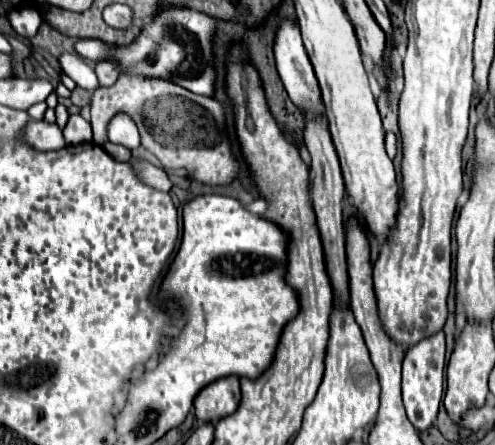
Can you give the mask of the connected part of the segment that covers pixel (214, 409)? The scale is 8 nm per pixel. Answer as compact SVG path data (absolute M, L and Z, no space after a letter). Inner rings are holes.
M228 376L228 380L216 380L216 384L208 384L202 388L194 400L196 418L202 422L218 422L220 418L232 414L240 404L240 384L236 376Z

